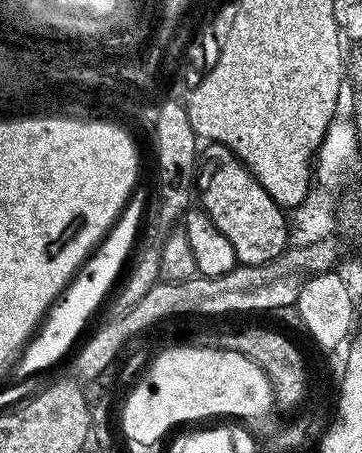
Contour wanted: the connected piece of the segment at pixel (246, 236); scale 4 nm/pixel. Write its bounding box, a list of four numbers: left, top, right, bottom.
[196,150,291,264]

